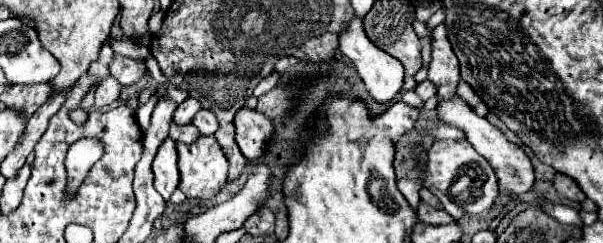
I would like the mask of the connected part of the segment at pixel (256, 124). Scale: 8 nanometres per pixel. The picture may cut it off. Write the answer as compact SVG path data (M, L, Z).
M242 108L234 118L236 124L236 142L246 156L246 160L256 160L266 154L266 144L274 134L274 124L264 114L256 114L256 110Z

